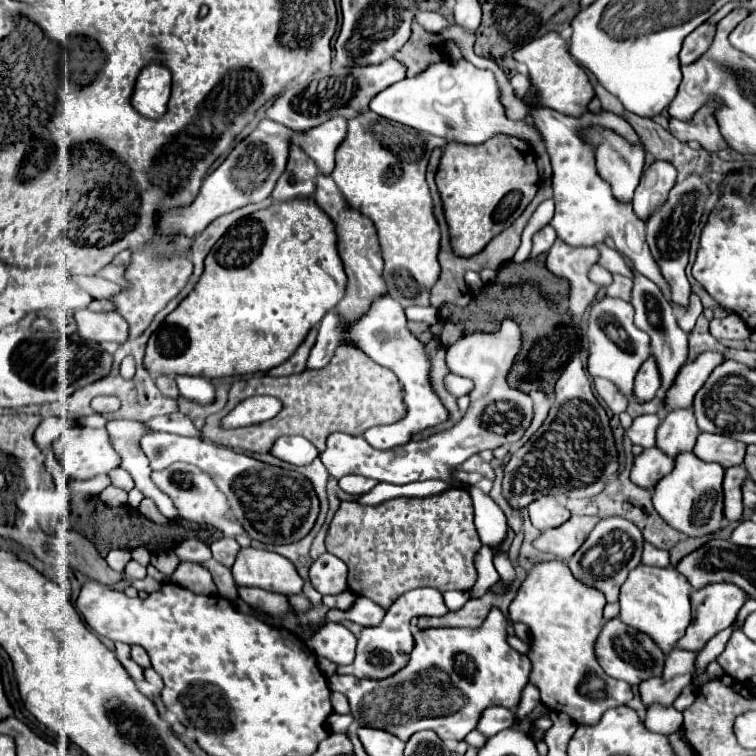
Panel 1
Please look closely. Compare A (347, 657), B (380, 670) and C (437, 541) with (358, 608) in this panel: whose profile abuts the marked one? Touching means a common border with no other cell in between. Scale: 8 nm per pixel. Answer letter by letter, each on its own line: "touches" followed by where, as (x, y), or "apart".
A: touches (335, 621)
B: touches (378, 624)
C: touches (372, 601)

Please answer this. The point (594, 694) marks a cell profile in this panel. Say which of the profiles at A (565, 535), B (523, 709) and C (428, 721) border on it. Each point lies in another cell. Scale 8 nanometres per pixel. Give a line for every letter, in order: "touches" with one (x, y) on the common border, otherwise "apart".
A: touches (558, 558)
B: touches (537, 688)
C: touches (531, 666)

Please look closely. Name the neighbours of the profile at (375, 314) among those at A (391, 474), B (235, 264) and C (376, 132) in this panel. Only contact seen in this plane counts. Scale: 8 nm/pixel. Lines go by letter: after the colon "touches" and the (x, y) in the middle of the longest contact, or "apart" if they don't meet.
A: touches (385, 449)
B: touches (324, 316)
C: touches (396, 301)

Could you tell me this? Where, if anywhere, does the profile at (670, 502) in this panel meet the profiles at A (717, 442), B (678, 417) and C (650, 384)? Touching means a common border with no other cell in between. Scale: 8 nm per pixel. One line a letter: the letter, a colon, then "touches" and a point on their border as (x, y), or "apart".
A: touches (708, 461)
B: touches (683, 452)
C: apart

